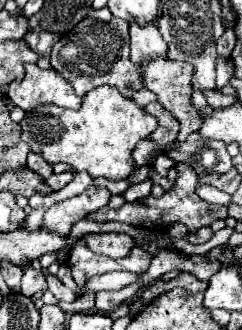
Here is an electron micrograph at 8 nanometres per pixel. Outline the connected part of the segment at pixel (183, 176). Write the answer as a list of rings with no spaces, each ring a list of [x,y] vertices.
[[[178,164],[178,180],[174,184],[172,190],[168,190],[162,198],[144,198],[140,202],[126,202],[122,208],[118,210],[112,210],[112,208],[102,208],[100,212],[88,216],[88,220],[98,220],[98,222],[108,222],[108,220],[118,220],[118,222],[126,222],[126,224],[132,224],[132,226],[146,226],[146,228],[164,228],[164,226],[170,226],[174,222],[184,222],[188,226],[188,232],[196,232],[198,228],[202,226],[210,226],[216,218],[226,218],[226,208],[224,206],[214,206],[214,204],[208,204],[204,200],[200,200],[196,196],[196,186],[200,186],[198,182],[198,176],[194,172],[194,168],[190,164]]]

